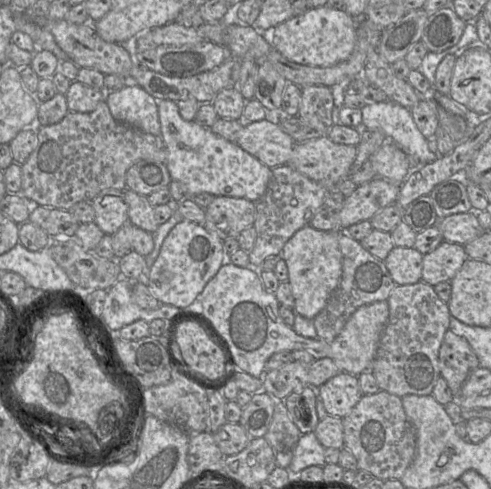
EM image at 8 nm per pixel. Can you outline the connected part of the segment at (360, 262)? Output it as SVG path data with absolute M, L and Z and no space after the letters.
M340 231L339 246L342 253L342 275L338 286L331 293L323 310L313 319L313 324L319 339L331 343L341 332L349 317L362 305L387 300L396 286L384 261L376 258L365 250L359 241L351 238L346 231Z

